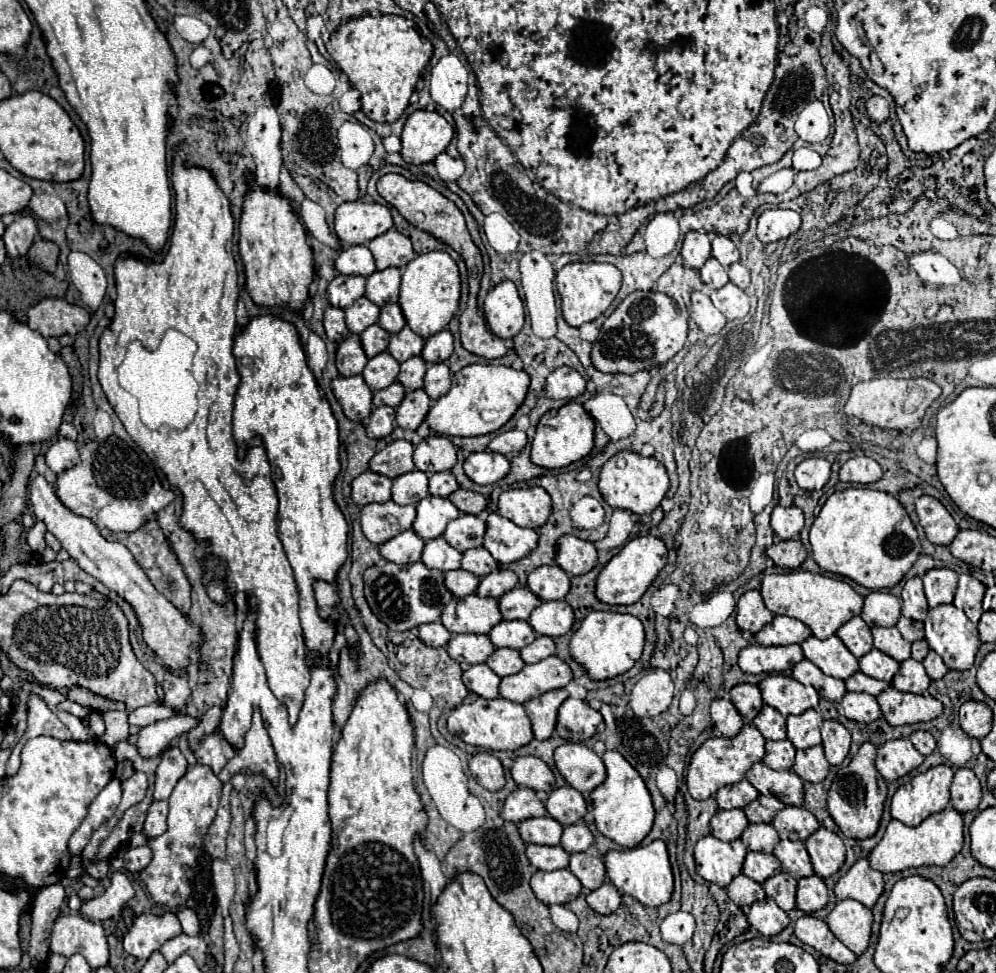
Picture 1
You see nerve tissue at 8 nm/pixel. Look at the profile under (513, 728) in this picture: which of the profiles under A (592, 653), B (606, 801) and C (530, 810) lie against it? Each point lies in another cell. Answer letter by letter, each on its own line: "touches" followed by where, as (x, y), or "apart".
A: apart
B: apart
C: apart

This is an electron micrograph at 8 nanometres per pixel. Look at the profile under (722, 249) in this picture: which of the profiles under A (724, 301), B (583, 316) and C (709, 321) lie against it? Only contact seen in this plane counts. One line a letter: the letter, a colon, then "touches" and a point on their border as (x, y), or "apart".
A: apart
B: apart
C: apart

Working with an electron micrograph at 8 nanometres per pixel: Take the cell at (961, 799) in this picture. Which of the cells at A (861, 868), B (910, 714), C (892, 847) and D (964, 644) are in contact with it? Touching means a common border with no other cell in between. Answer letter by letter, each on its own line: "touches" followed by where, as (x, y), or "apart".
A: apart
B: apart
C: touches (955, 810)
D: apart

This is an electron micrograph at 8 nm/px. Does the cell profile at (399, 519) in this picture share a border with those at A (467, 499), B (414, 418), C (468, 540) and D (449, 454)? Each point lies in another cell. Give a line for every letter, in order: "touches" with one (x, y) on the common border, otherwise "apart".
A: apart
B: apart
C: apart
D: apart

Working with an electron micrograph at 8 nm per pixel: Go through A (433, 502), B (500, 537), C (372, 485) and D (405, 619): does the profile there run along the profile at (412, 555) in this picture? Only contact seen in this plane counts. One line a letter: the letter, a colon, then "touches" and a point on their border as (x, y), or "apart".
A: touches (417, 534)
B: apart
C: apart
D: touches (399, 564)

